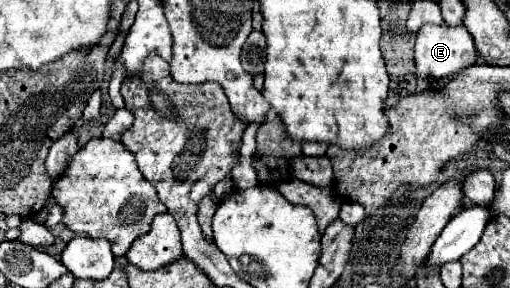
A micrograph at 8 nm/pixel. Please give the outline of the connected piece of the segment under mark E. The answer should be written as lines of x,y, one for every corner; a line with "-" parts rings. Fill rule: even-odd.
424,24
424,28
416,34
416,70
424,80
454,76
456,72
476,64
478,52
474,48
474,40
464,26
448,26
448,24

